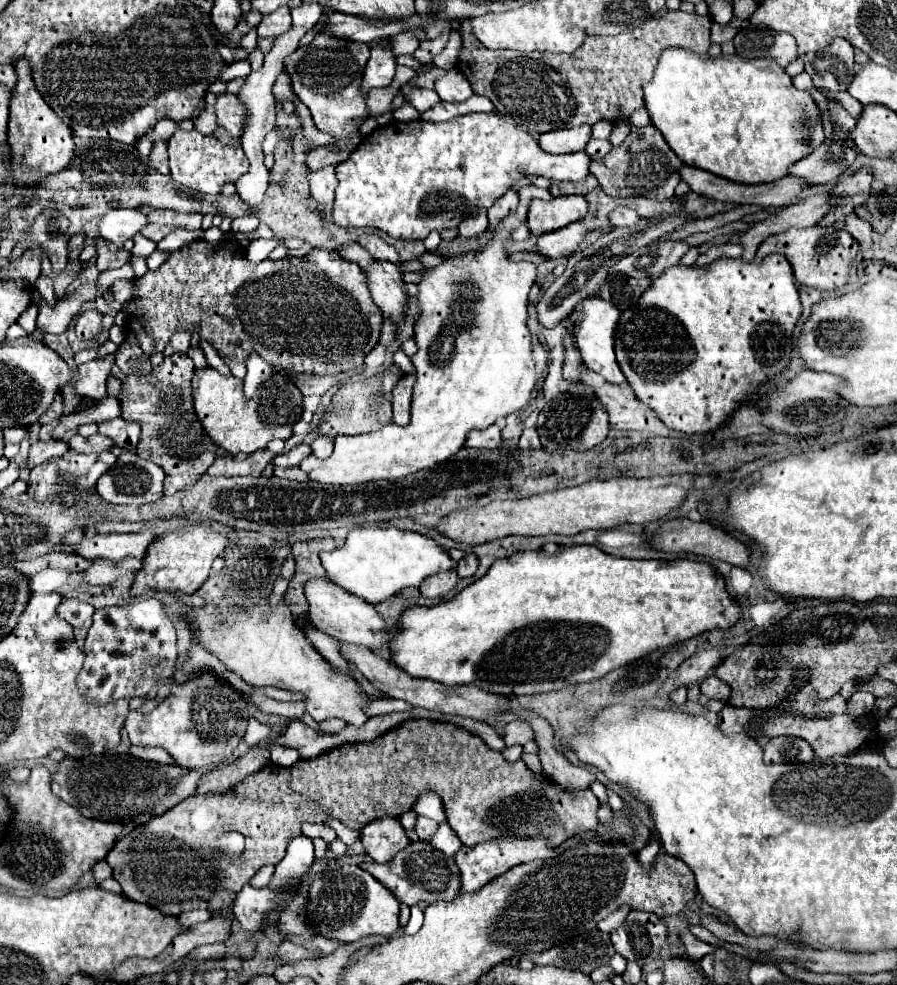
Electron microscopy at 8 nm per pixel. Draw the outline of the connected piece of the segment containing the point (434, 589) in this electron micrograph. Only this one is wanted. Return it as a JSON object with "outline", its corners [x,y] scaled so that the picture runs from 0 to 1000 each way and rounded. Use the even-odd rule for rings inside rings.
{"outline":[[[499,578],[499,580],[493,580],[493,582],[486,582],[482,586],[477,586],[470,594],[468,594],[468,602],[470,606],[493,606],[497,604],[499,600],[506,598],[511,590],[511,584],[508,584],[508,578]]]}

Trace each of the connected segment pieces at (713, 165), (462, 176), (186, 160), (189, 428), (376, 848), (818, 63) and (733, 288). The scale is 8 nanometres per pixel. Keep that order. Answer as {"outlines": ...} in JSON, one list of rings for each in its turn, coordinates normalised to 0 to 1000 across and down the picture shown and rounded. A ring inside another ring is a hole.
{"outlines":[[[[745,48],[738,52],[736,60],[734,60],[734,68],[727,76],[727,82],[718,84],[718,107],[725,115],[725,123],[727,127],[734,129],[734,133],[740,137],[740,141],[745,143],[745,147],[749,149],[749,153],[754,153],[754,157],[769,170],[778,170],[792,176],[798,176],[803,180],[816,182],[821,186],[856,186],[856,184],[865,184],[872,182],[874,178],[878,178],[878,170],[887,163],[892,163],[894,159],[903,157],[912,147],[919,145],[919,129],[916,129],[916,119],[914,119],[914,111],[910,107],[910,103],[903,98],[903,94],[899,92],[890,92],[883,86],[883,78],[876,76],[874,68],[870,68],[863,60],[832,60],[825,58],[821,54],[816,56],[800,56],[800,58],[792,58],[792,56],[778,56],[774,52],[767,52],[763,48]]],[[[524,115],[493,125],[459,123],[433,125],[406,139],[401,149],[375,170],[377,190],[372,202],[372,224],[381,230],[412,230],[430,235],[441,243],[473,243],[479,235],[508,230],[531,212],[544,212],[562,198],[573,184],[584,178],[604,178],[618,184],[651,184],[660,161],[653,153],[633,157],[613,157],[602,151],[600,143],[577,127],[555,115]]],[[[196,133],[187,141],[190,155],[190,178],[196,186],[203,186],[216,194],[241,198],[247,194],[252,184],[263,184],[268,178],[276,176],[276,161],[268,149],[254,149],[245,145],[239,137],[225,137],[221,133]]],[[[196,358],[183,362],[183,366],[178,371],[172,371],[165,381],[140,383],[136,387],[136,399],[132,401],[132,409],[136,413],[134,423],[158,434],[152,460],[158,466],[172,468],[185,480],[183,503],[192,503],[201,496],[214,494],[245,462],[245,454],[241,454],[241,450],[232,444],[216,417],[212,391],[214,381],[216,366],[207,358]]],[[[430,831],[417,838],[408,838],[401,850],[408,866],[419,876],[433,876],[446,862],[450,862],[457,856],[446,834],[441,831]]],[[[932,38],[916,52],[896,56],[896,64],[899,64],[899,74],[914,90],[925,90],[930,94],[941,92],[952,80],[950,46],[936,38]]],[[[863,257],[863,259],[852,261],[849,265],[836,265],[836,267],[829,267],[827,263],[798,263],[796,267],[785,269],[785,271],[754,269],[754,271],[745,271],[736,281],[727,283],[725,291],[711,304],[711,310],[705,316],[698,316],[698,318],[691,320],[689,332],[687,332],[687,348],[685,348],[687,364],[689,364],[689,371],[691,371],[693,379],[700,385],[702,393],[707,395],[709,403],[713,407],[722,409],[745,436],[760,438],[760,440],[789,440],[789,438],[803,434],[809,427],[809,423],[829,405],[841,403],[843,395],[849,387],[870,379],[878,371],[881,356],[883,356],[883,334],[885,334],[892,318],[894,318],[894,310],[892,310],[890,295],[887,295],[887,289],[885,289],[883,271],[878,269],[878,263],[874,259]]]]}

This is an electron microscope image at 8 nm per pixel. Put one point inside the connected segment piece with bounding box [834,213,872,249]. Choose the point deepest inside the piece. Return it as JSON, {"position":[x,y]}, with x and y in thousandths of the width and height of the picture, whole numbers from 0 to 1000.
{"position":[960,234]}

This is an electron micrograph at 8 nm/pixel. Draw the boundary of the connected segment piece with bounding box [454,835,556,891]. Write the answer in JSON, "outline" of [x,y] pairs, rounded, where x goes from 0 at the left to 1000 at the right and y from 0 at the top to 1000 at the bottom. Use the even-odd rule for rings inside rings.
{"outline":[[[606,848],[600,850],[577,850],[577,852],[546,852],[537,854],[531,860],[515,858],[513,864],[506,868],[506,874],[513,882],[513,905],[531,905],[537,898],[542,898],[546,892],[564,886],[569,880],[598,874],[598,872],[615,872],[620,870],[620,862],[611,856]]]}

